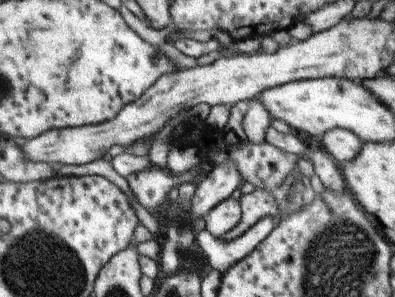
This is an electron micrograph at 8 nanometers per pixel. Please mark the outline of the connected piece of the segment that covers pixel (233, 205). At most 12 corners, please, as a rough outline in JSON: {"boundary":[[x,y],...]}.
{"boundary":[[232,196],[205,219],[223,239],[242,223],[242,205]]}

